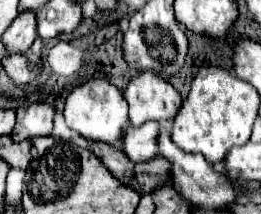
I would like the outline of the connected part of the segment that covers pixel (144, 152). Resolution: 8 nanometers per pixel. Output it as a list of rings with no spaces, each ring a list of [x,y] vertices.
[[[146,122],[140,128],[128,126],[122,138],[124,152],[132,162],[146,162],[158,154],[156,136],[158,136],[158,122]]]

